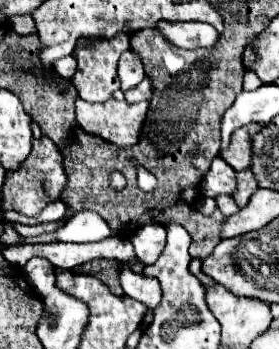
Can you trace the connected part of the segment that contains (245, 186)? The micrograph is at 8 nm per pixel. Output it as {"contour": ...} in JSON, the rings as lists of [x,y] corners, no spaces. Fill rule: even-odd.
{"contour":[[[238,171],[236,173],[236,181],[238,181],[238,189],[234,191],[234,201],[238,207],[244,207],[248,203],[248,199],[254,195],[254,191],[258,189],[256,179],[252,175],[252,171]]]}

